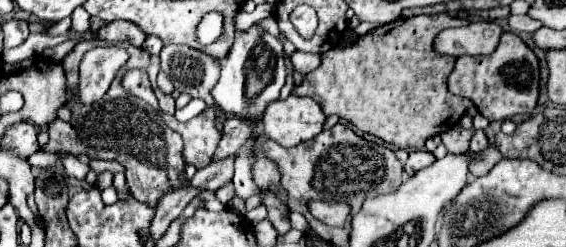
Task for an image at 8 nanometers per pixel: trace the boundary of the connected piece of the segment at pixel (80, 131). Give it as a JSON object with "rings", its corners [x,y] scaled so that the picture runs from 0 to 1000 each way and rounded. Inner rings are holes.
{"rings":[[[140,170],[115,235],[111,235],[111,275],[115,275],[115,308],[118,308],[118,437],[125,445],[125,486],[111,494],[108,478],[97,478],[87,502],[87,575],[76,591],[76,607],[83,615],[101,615],[111,607],[118,623],[154,623],[161,632],[161,615],[178,615],[178,599],[186,599],[189,615],[182,623],[196,623],[196,615],[210,615],[207,623],[207,656],[221,672],[221,713],[224,713],[224,753],[235,802],[242,802],[246,818],[260,818],[263,834],[274,834],[277,810],[306,769],[316,761],[316,729],[313,713],[323,696],[327,656],[320,640],[323,615],[323,567],[316,559],[316,543],[309,543],[306,526],[299,526],[292,510],[292,494],[284,486],[284,462],[277,445],[270,445],[267,429],[260,429],[253,405],[246,397],[231,397],[214,348],[210,348],[210,316],[196,340],[196,356],[189,364],[186,397],[178,397],[175,413],[161,421],[161,429],[147,429],[143,413],[136,413],[136,267],[143,227],[161,202],[164,186],[171,186],[175,170]]]}

